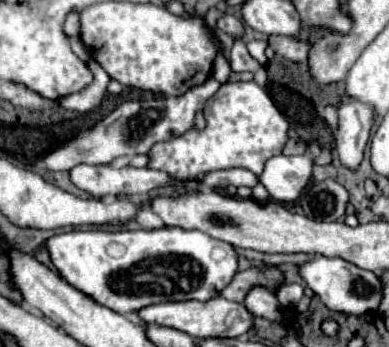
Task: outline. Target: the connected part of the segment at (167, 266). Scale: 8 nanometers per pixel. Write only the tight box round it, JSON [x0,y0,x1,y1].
[48,227,238,313]

